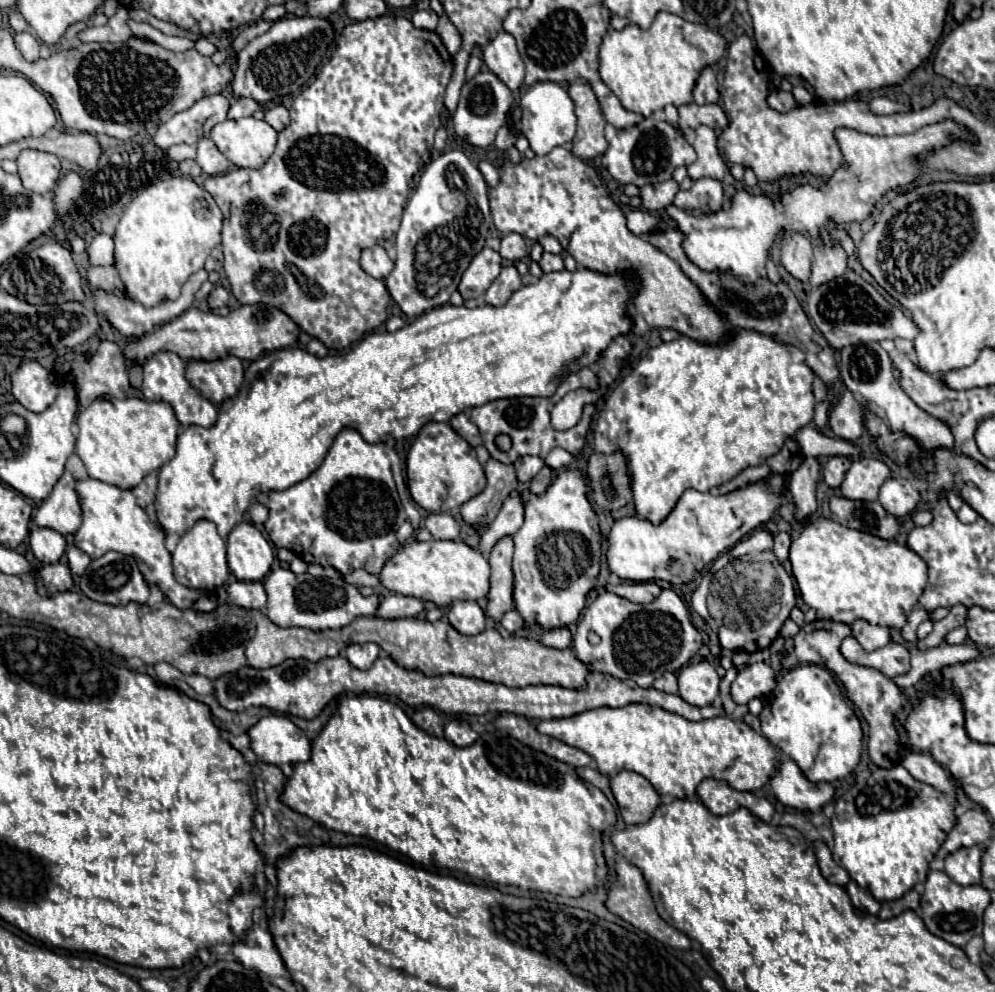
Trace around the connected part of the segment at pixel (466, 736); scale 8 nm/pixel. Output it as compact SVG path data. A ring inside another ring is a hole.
M452 720L444 732L446 732L446 740L456 746L470 746L472 742L478 740L478 734L466 722L458 722L458 720Z

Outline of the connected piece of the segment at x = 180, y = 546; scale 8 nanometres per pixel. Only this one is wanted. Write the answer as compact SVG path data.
M198 520L192 530L188 530L180 542L176 544L176 556L172 552L172 566L176 580L186 588L196 590L214 590L224 586L230 578L230 570L226 564L226 542L218 536L214 522Z

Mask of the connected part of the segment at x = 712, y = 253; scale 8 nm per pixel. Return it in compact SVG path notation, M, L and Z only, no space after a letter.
M946 120L946 122L938 122L938 124L930 124L920 128L914 134L906 134L906 136L868 136L850 128L838 128L836 130L836 140L840 144L840 150L844 154L844 166L840 170L836 170L836 174L830 178L830 182L826 182L820 190L812 188L812 186L800 186L788 194L784 194L780 198L780 202L776 204L772 198L762 196L762 194L748 194L746 190L738 190L730 210L720 210L716 214L710 216L692 216L676 206L666 208L666 216L672 216L678 222L678 230L684 232L686 240L684 240L684 252L686 256L702 270L728 270L732 272L738 280L746 282L746 284L754 284L758 278L766 276L766 260L770 256L770 244L784 232L802 232L806 230L810 236L818 236L822 226L828 226L830 222L862 222L864 218L870 216L872 206L876 204L878 196L882 196L888 190L894 190L902 184L910 184L918 178L920 168L912 162L912 156L924 152L924 150L936 150L940 146L946 146L948 140L952 138L972 138L972 134L968 130L964 130L962 126L958 126L954 120Z

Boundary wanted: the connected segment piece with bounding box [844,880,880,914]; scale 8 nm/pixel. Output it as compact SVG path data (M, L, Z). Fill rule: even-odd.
M848 882L848 886L844 886L844 890L848 892L848 896L852 898L852 904L862 910L862 912L868 912L868 914L878 914L880 910L880 902L874 900L866 890L862 890L860 886L856 886L856 882Z

